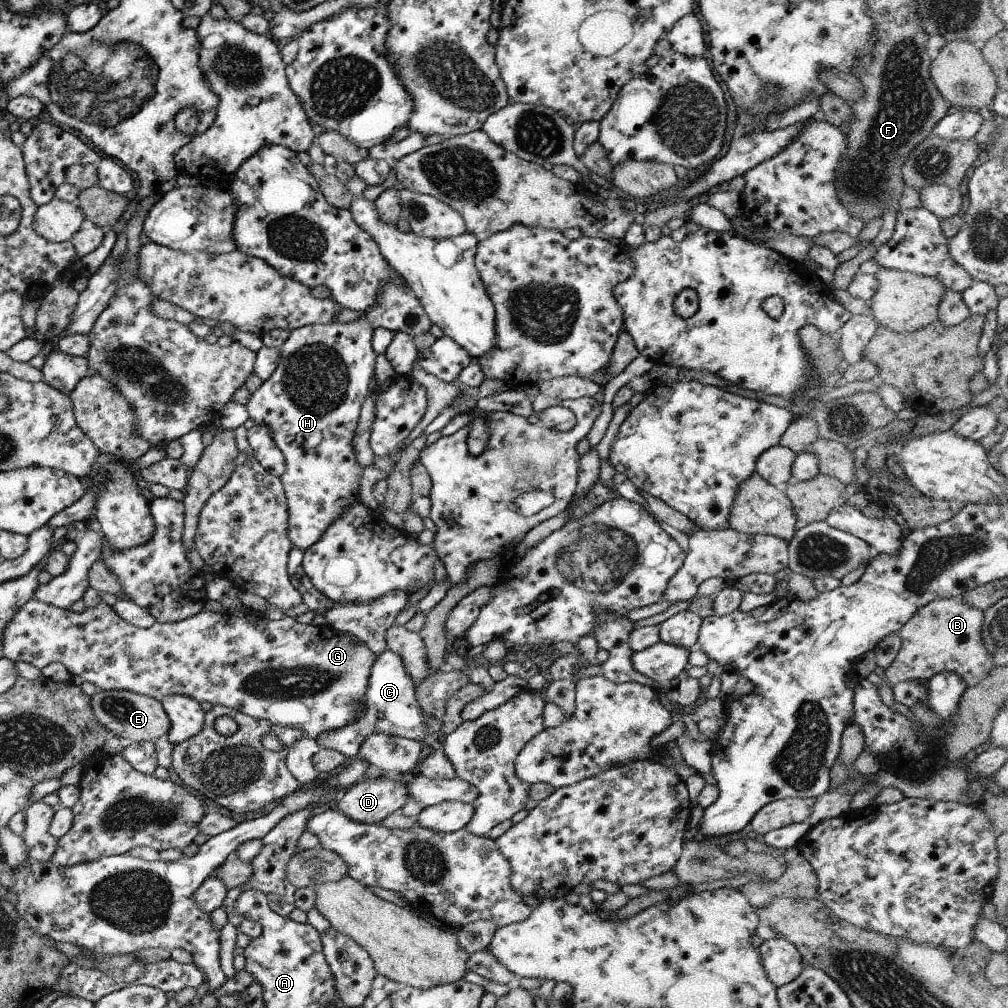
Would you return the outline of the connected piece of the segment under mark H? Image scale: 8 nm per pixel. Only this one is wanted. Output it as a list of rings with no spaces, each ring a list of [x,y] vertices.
[[[385,280],[379,294],[375,294],[373,308],[361,314],[363,316],[355,322],[312,324],[290,331],[287,339],[280,345],[279,364],[244,404],[248,417],[255,425],[267,428],[271,440],[285,458],[285,472],[281,474],[280,481],[286,498],[287,540],[301,552],[317,542],[325,528],[337,516],[341,516],[341,512],[351,502],[358,500],[357,490],[363,467],[355,460],[351,438],[367,394],[369,378],[374,374],[377,351],[371,349],[371,333],[379,326],[391,331],[402,331],[412,337],[427,332],[431,325],[421,304],[406,285],[397,286],[389,280]]]

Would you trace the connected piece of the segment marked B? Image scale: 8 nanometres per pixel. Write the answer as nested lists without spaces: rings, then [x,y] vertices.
[[[959,595],[932,600],[920,606],[898,630],[901,648],[883,670],[883,680],[892,687],[901,681],[919,680],[926,683],[937,672],[953,672],[965,680],[967,687],[975,686],[995,667],[981,644],[981,620],[983,611],[971,608],[965,602],[961,604]]]

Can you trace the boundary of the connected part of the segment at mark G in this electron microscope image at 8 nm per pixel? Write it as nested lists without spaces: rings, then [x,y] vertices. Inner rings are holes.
[[[29,599],[25,602],[25,604],[19,608],[19,612],[15,612],[15,614],[11,616],[11,620],[5,624],[1,653],[3,657],[14,663],[27,662],[27,664],[31,664],[31,666],[35,666],[35,668],[38,668],[39,670],[51,663],[62,664],[65,667],[65,670],[68,670],[70,674],[79,676],[81,680],[90,682],[95,688],[99,688],[99,690],[102,691],[128,690],[129,692],[134,692],[140,695],[147,695],[158,701],[163,699],[164,696],[179,694],[179,696],[188,696],[198,703],[209,702],[209,704],[212,705],[229,707],[254,718],[255,720],[267,720],[267,722],[283,726],[283,728],[287,726],[297,728],[297,730],[304,732],[305,737],[313,739],[314,741],[321,732],[338,730],[345,726],[345,724],[351,724],[353,721],[356,721],[357,718],[360,718],[362,715],[361,710],[364,710],[361,706],[364,706],[369,668],[371,668],[373,660],[377,658],[376,654],[373,654],[363,642],[356,639],[353,635],[338,633],[334,629],[326,626],[313,626],[310,623],[299,623],[291,617],[282,617],[279,620],[269,620],[264,614],[243,606],[237,609],[227,609],[225,612],[203,610],[199,612],[199,614],[195,614],[195,616],[190,616],[189,618],[185,618],[185,620],[181,620],[181,622],[159,624],[155,621],[149,628],[142,629],[128,624],[128,622],[117,615],[112,606],[109,606],[101,600],[93,606],[93,608],[87,607],[84,608],[81,613],[76,613],[69,609],[49,606],[48,604],[43,604],[43,602],[39,602],[39,600],[33,599]]]

